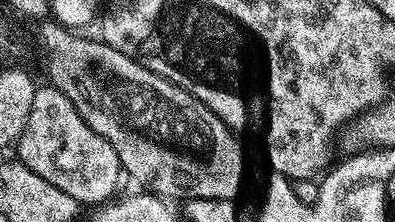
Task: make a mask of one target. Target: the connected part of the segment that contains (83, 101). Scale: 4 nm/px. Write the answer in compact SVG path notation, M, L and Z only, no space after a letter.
M54 21L40 25L39 39L47 50L47 75L51 78L48 80L50 86L73 101L89 129L101 133L101 137L113 145L120 168L126 174L128 171L150 194L168 200L186 201L197 197L238 200L239 190L243 187L243 151L229 128L188 91L180 91L177 85L125 57L125 53L117 53L117 49L108 43L95 37L82 39L79 35L82 34L72 33Z

